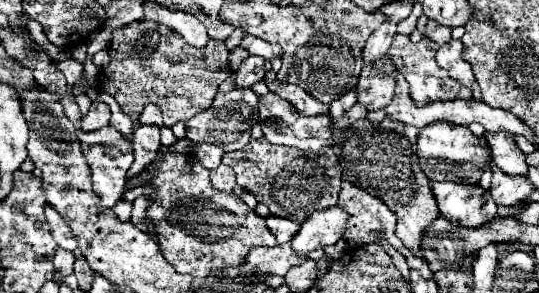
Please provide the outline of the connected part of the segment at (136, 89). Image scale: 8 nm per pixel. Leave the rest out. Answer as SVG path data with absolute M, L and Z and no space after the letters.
M135 21L115 29L109 55L111 63L99 73L99 87L109 93L131 119L139 119L147 103L155 103L163 111L165 127L173 127L177 121L187 123L195 113L209 109L217 85L231 75L227 61L229 49L223 41L209 39L205 49L195 49L185 43L179 33L155 21Z

